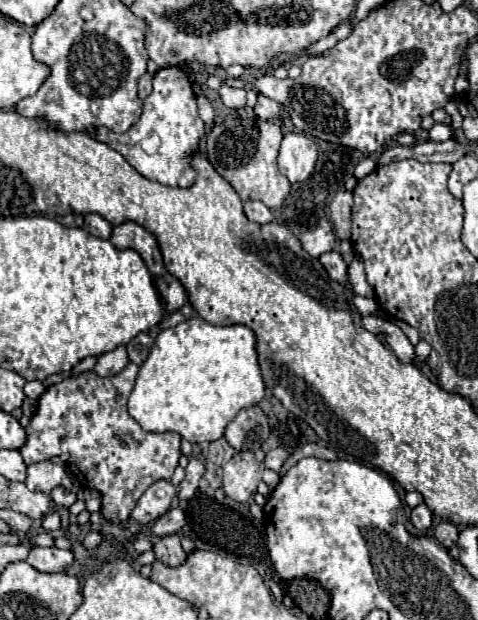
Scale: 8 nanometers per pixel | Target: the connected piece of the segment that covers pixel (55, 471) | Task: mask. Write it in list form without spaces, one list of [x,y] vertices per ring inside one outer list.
[[[45,459],[41,463],[27,465],[25,485],[31,491],[43,491],[43,493],[49,493],[53,487],[59,487],[59,485],[65,489],[71,489],[71,473],[65,467]]]

